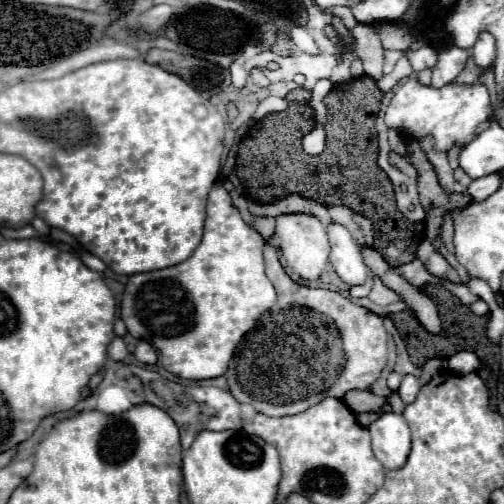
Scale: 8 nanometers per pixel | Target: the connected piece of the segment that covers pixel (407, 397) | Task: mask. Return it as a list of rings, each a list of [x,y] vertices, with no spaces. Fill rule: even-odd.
[[[405,375],[405,377],[403,377],[403,383],[401,383],[401,387],[399,387],[399,395],[401,395],[403,403],[405,403],[405,405],[413,403],[415,397],[417,397],[417,393],[419,393],[419,389],[421,389],[419,379],[413,377],[413,375]]]

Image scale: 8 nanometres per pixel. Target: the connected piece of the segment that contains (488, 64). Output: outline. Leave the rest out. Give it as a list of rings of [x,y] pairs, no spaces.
[[[491,33],[479,35],[479,41],[471,47],[471,57],[477,67],[481,69],[491,69],[495,63],[495,37]]]

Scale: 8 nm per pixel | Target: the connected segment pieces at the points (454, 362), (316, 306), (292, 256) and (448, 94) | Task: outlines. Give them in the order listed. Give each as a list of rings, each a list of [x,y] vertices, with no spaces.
[[[459,351],[447,363],[449,371],[453,371],[457,375],[473,373],[473,371],[479,369],[479,365],[481,365],[481,361],[479,361],[479,357],[473,351]]]
[[[275,239],[265,243],[265,275],[277,291],[277,303],[259,319],[237,347],[225,373],[231,395],[259,413],[279,417],[305,411],[325,397],[343,399],[351,389],[369,389],[387,363],[387,331],[383,319],[335,291],[309,289],[291,281],[279,263]]]
[[[299,213],[299,215],[281,215],[281,217],[277,217],[275,235],[279,239],[281,255],[285,257],[287,265],[301,279],[317,281],[323,275],[323,271],[329,263],[329,241],[327,241],[327,229],[317,217],[303,215],[303,213]]]
[[[417,79],[405,81],[393,95],[385,111],[385,125],[401,131],[407,139],[431,137],[439,153],[449,153],[453,147],[465,147],[477,137],[477,127],[491,117],[491,101],[487,87],[481,83],[447,83],[443,87],[421,85]]]

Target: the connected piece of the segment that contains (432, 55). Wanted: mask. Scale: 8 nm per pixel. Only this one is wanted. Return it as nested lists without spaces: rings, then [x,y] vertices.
[[[421,47],[421,49],[415,49],[415,51],[407,49],[405,55],[407,55],[407,59],[409,59],[409,63],[411,63],[411,67],[415,71],[417,69],[421,71],[425,67],[433,67],[435,65],[435,59],[437,59],[437,53],[431,47]]]

